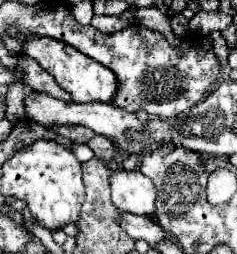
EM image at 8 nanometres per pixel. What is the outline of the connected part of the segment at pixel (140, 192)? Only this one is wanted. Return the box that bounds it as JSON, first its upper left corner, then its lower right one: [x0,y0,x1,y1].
[110,169,156,219]

